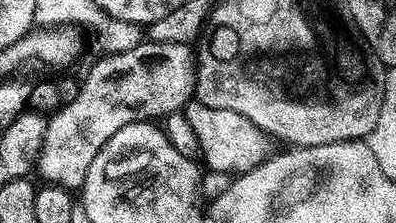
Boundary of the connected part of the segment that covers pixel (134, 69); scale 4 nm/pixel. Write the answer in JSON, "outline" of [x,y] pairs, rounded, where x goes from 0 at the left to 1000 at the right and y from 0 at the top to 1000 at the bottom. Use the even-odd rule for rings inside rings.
{"outline":[[[354,184],[247,269],[187,444],[121,534],[93,771],[124,825],[172,857],[210,843],[217,776],[247,686],[308,570],[333,547],[409,534],[462,493],[492,422],[492,260],[467,188]]]}

